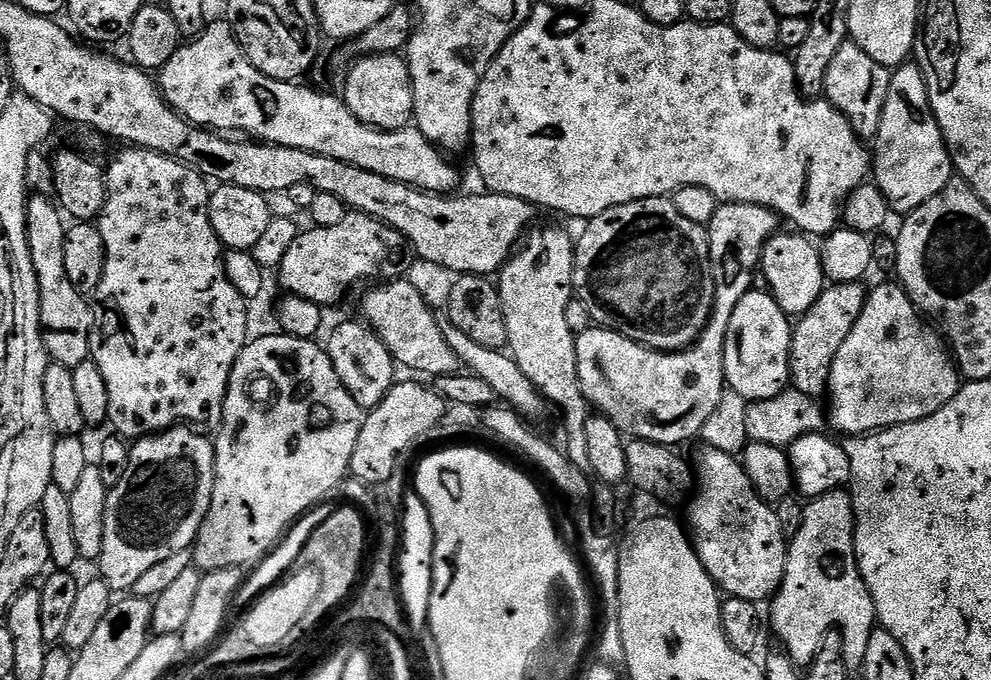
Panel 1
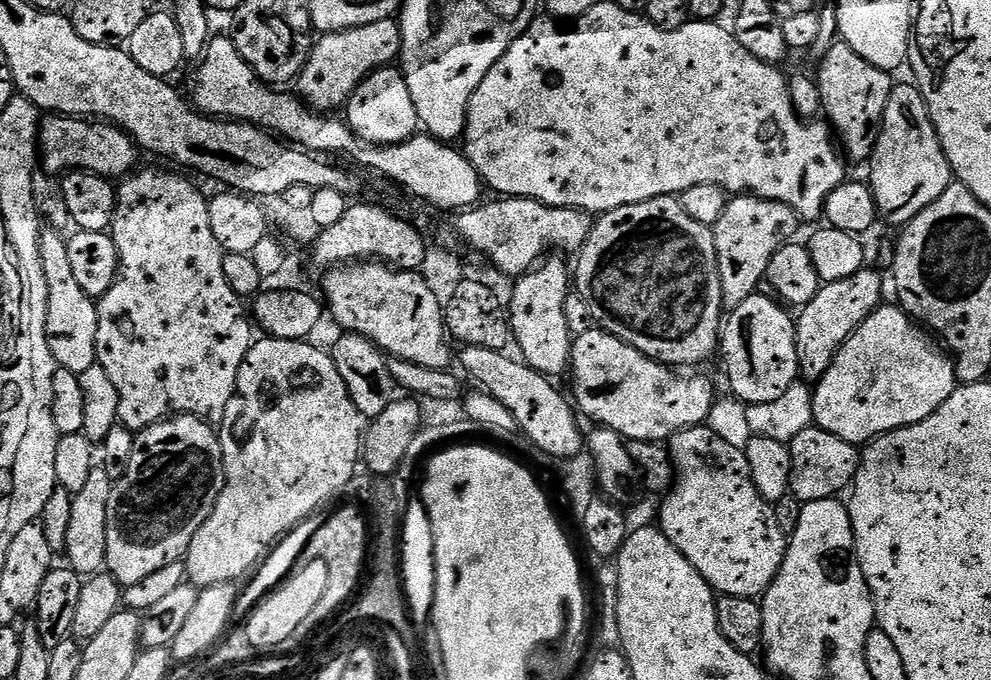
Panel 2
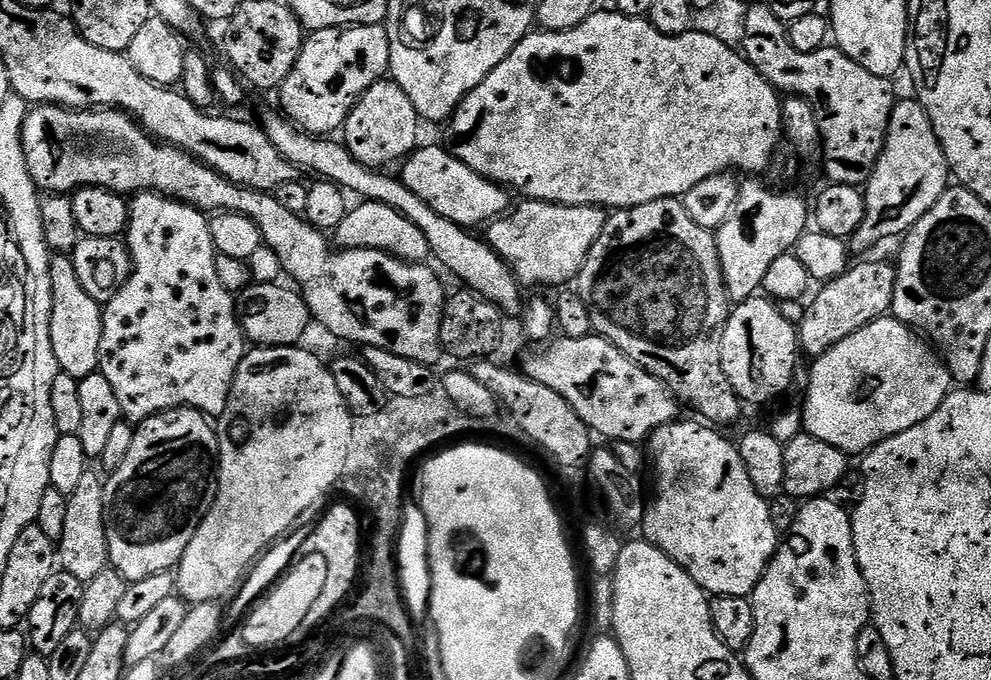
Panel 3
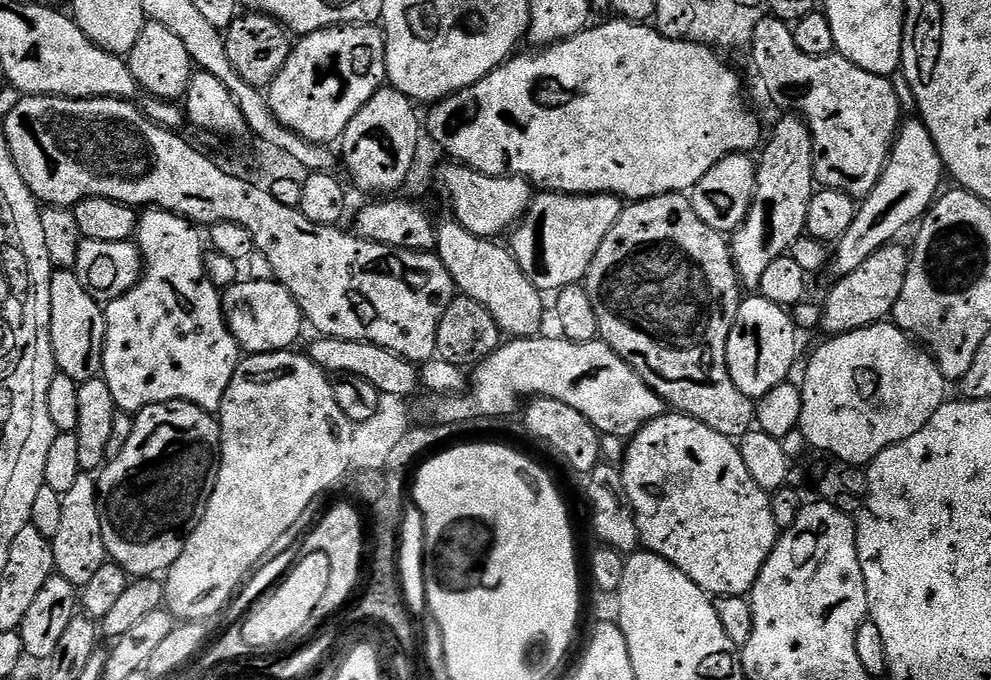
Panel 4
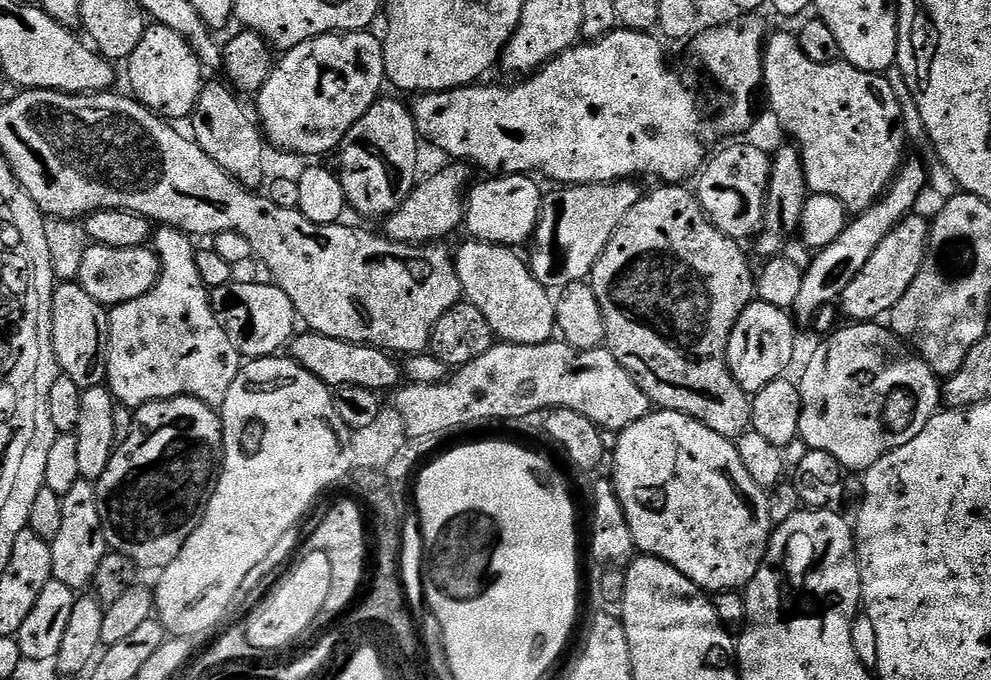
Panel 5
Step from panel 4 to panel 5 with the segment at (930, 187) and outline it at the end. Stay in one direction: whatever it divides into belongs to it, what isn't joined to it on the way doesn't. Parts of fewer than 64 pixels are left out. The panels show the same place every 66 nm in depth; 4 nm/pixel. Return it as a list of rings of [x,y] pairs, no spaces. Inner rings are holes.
[[[907,161],[887,192],[872,207],[859,213],[848,227],[842,230],[842,234],[834,238],[834,242],[830,242],[830,246],[819,249],[813,255],[812,265],[804,269],[802,291],[798,293],[798,302],[794,309],[797,321],[812,322],[823,307],[828,304],[835,305],[839,301],[846,286],[850,286],[850,282],[858,278],[858,270],[862,270],[862,266],[870,262],[870,254],[878,246],[878,242],[882,242],[882,238],[886,238],[886,234],[890,234],[890,230],[894,230],[894,226],[898,226],[901,220],[915,209],[913,207],[927,184],[927,169],[918,162]]]

